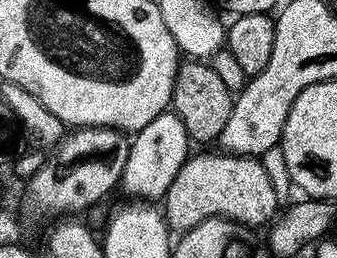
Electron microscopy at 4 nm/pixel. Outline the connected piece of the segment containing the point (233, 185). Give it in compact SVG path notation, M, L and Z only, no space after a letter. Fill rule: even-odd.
M201 150L198 156L181 164L175 182L164 189L163 215L174 233L190 232L201 222L216 216L246 226L268 225L278 215L277 188L260 159L252 156L230 156L220 150Z

